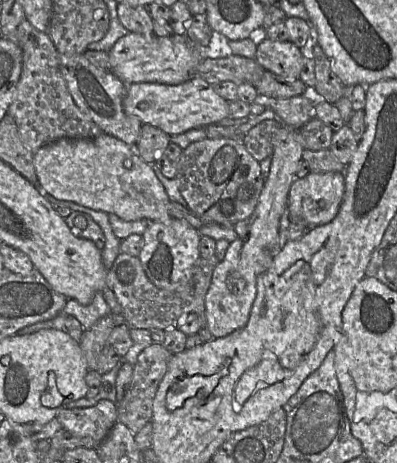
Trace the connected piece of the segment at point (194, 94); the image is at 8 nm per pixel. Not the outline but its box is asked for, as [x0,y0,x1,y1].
[123,75,229,136]

